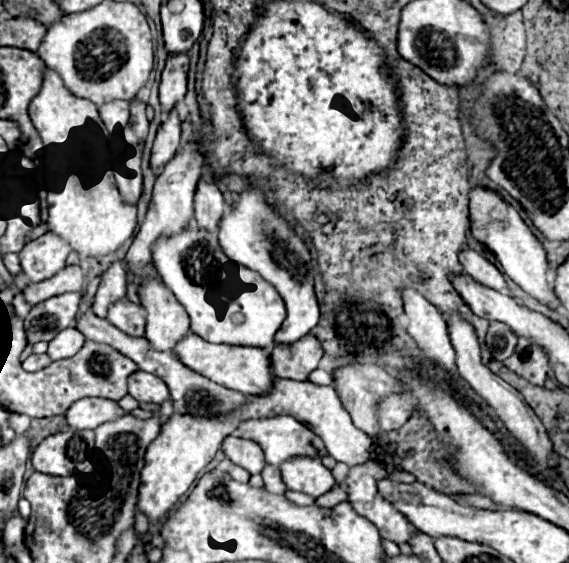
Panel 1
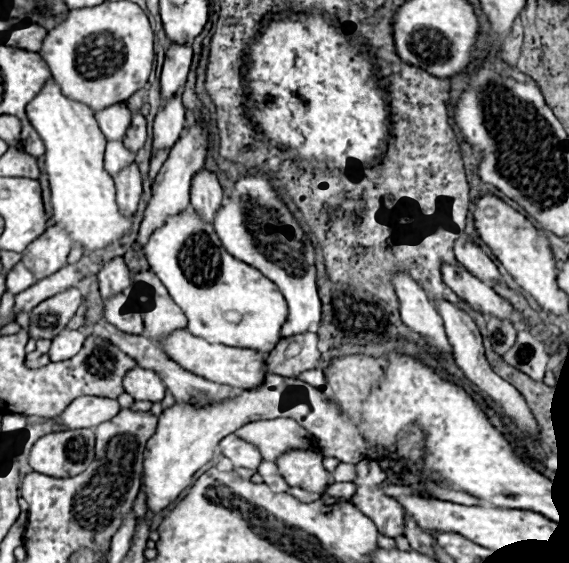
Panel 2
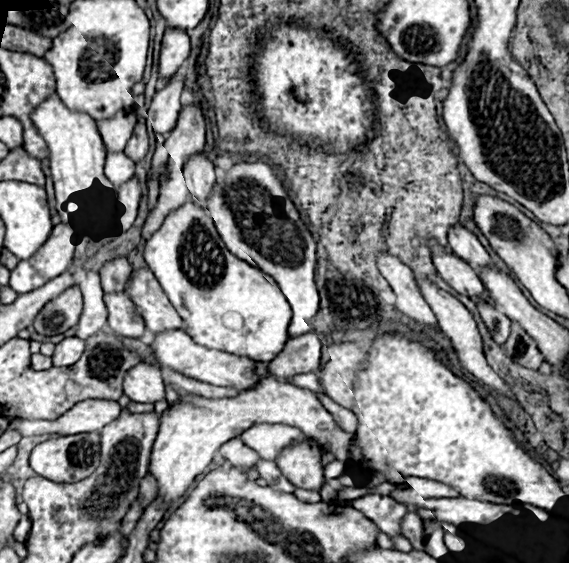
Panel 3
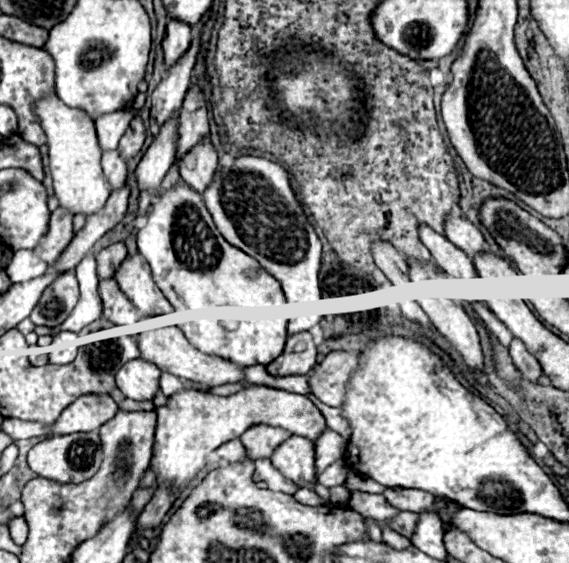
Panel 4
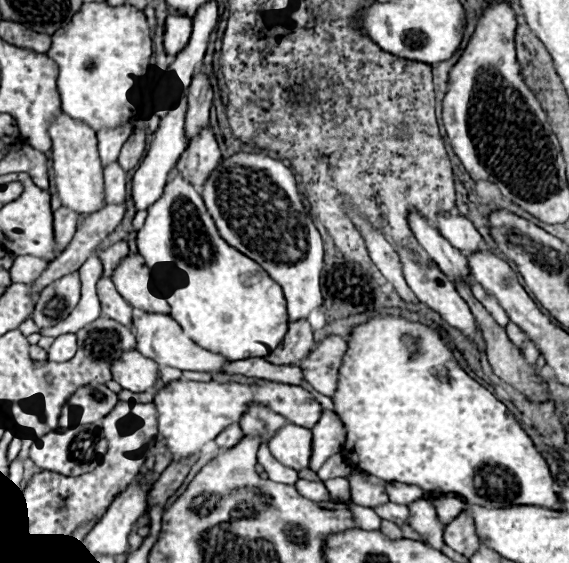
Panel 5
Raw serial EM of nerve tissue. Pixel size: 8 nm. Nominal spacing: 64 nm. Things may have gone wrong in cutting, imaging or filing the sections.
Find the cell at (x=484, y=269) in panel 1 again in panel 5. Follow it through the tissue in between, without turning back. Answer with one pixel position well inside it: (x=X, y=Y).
(x=456, y=228)

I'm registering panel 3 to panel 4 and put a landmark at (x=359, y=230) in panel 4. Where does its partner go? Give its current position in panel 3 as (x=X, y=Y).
(x=356, y=227)

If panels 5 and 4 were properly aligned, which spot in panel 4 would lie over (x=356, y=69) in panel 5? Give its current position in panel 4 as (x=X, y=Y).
(x=355, y=64)

